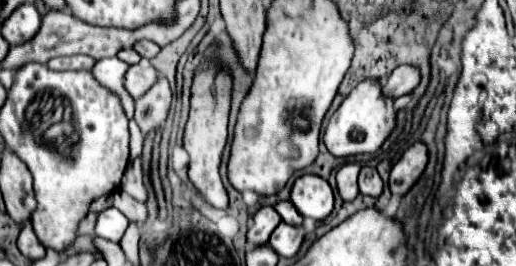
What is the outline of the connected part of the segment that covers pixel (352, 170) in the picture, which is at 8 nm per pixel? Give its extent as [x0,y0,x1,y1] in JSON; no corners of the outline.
[337,163,359,201]

